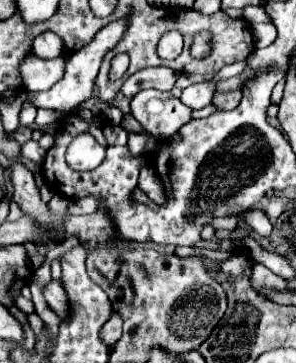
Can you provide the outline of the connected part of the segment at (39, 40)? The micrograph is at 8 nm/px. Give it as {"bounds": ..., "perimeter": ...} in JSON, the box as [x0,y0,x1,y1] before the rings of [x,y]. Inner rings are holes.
{"bounds":[33,32,63,58],"perimeter":[[[41,32],[35,40],[33,40],[33,52],[39,58],[59,58],[63,56],[63,44],[61,38],[55,32]]]}

